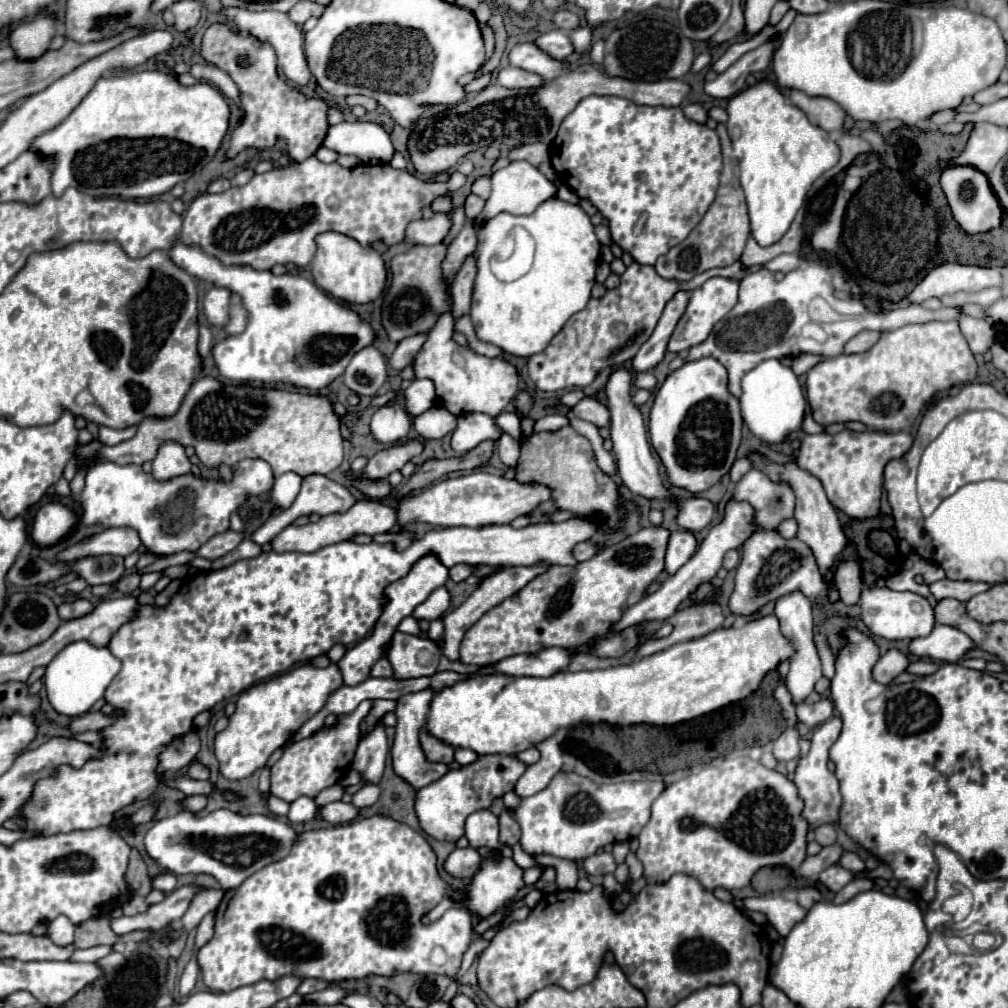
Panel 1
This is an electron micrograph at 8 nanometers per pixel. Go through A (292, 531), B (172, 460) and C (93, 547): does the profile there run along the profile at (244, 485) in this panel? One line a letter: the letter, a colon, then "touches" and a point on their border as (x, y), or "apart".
A: apart
B: touches (167, 479)
C: touches (130, 529)

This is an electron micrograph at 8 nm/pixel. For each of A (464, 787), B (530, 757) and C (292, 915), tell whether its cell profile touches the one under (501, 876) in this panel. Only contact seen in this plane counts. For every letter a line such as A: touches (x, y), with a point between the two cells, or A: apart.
A: apart
B: apart
C: touches (464, 905)

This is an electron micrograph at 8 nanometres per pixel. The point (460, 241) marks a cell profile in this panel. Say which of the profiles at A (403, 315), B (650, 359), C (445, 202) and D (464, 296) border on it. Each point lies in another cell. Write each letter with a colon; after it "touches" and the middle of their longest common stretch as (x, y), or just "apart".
A: touches (441, 266)
B: apart
C: apart
D: touches (460, 266)

